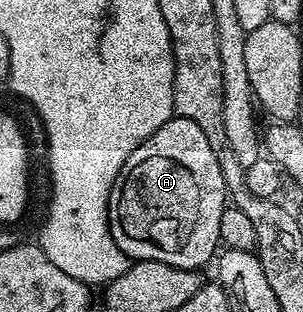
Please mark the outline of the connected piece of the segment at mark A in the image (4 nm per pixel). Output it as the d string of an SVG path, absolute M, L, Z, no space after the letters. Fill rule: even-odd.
M173 116L126 160L108 197L108 227L118 248L122 248L129 259L142 262L158 260L167 266L196 272L201 269L199 266L217 257L216 246L221 245L218 224L222 224L225 205L222 168L216 150L210 148L206 132L202 132L194 120Z

